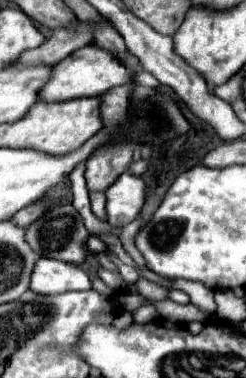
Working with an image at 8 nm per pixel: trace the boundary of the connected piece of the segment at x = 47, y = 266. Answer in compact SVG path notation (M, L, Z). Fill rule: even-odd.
M40 258L40 262L36 262L36 270L32 272L30 288L38 294L60 294L68 290L88 290L92 284L80 266Z

